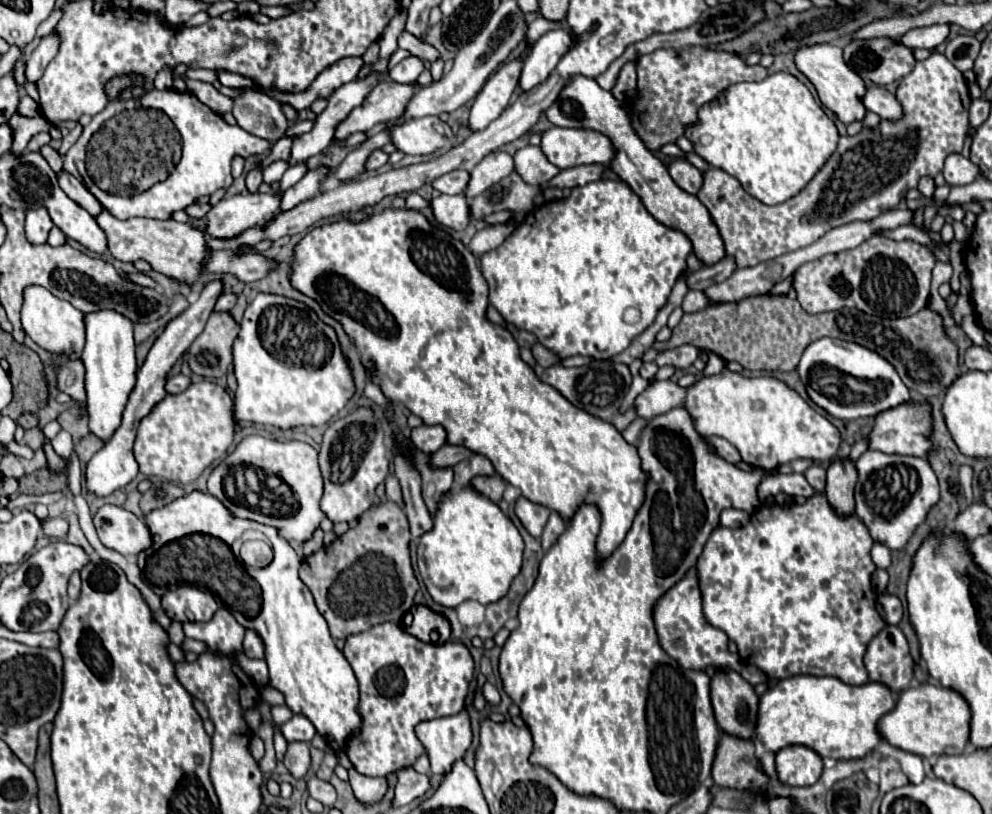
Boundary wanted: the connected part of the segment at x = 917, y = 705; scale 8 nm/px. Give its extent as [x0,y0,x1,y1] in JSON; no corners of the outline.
[877,682,969,758]

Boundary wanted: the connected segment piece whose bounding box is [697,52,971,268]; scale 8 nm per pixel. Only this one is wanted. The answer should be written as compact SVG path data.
M933 52L927 60L917 62L915 68L901 80L897 92L897 102L903 108L903 116L897 122L881 120L877 128L863 128L857 136L841 136L835 154L825 162L825 166L815 174L815 178L803 188L795 198L767 206L757 198L749 196L737 178L729 176L719 168L709 168L703 174L703 188L699 190L697 198L707 206L719 232L725 242L725 250L729 256L735 256L737 266L757 266L759 262L777 258L781 254L793 252L797 248L809 246L819 240L825 232L857 222L857 220L873 220L877 214L895 208L905 192L909 190L909 182L913 180L913 188L921 176L937 176L943 170L943 162L949 154L961 152L963 142L969 134L969 104L971 96L967 90L967 82L963 74L939 52Z

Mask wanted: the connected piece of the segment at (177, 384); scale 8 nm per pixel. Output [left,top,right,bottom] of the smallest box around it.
[165,374,191,394]

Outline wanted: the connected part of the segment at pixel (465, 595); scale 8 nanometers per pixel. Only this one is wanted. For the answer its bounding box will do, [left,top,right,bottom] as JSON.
[417,486,523,608]

